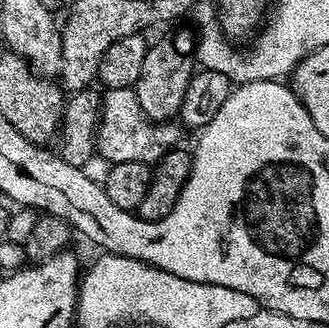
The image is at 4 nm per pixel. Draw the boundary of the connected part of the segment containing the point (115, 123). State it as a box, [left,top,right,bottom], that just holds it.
[96,87,181,165]

